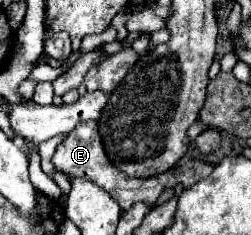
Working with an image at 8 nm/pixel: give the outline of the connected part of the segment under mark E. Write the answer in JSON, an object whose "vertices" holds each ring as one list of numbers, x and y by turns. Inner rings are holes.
{"vertices":[[82,120,80,124,76,124,76,128,72,132,68,132,64,136,64,140,56,146,56,152,52,156,52,164,58,172,66,174,66,176,78,176,78,178,84,178,84,180,90,180,94,184,98,184,100,188,106,188,106,192,120,204,122,210,130,208,132,204,136,204,138,200,146,200,150,204,156,202,156,198,162,194,162,190,166,186,174,186,174,184,184,184,184,186,192,186,196,184,198,180,206,178,210,172,212,172,212,166,206,164,206,162,200,162,200,160,186,160,184,164,178,166,176,172,164,172,164,174,158,174,158,176,150,176,150,178,128,178,128,176,122,176,122,172,118,172,104,148,102,148,102,142,100,142,100,136,98,136,98,126,94,120]]}

